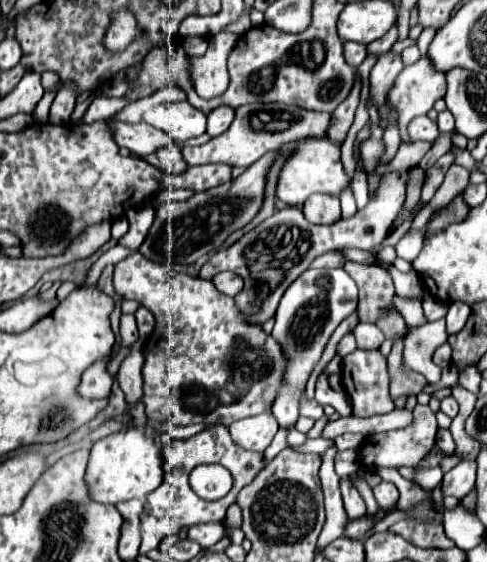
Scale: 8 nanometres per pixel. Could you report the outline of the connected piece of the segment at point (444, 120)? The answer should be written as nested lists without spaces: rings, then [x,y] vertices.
[[[449,109],[441,111],[439,113],[439,119],[437,119],[437,125],[439,125],[439,131],[451,131],[455,127],[455,117]]]

